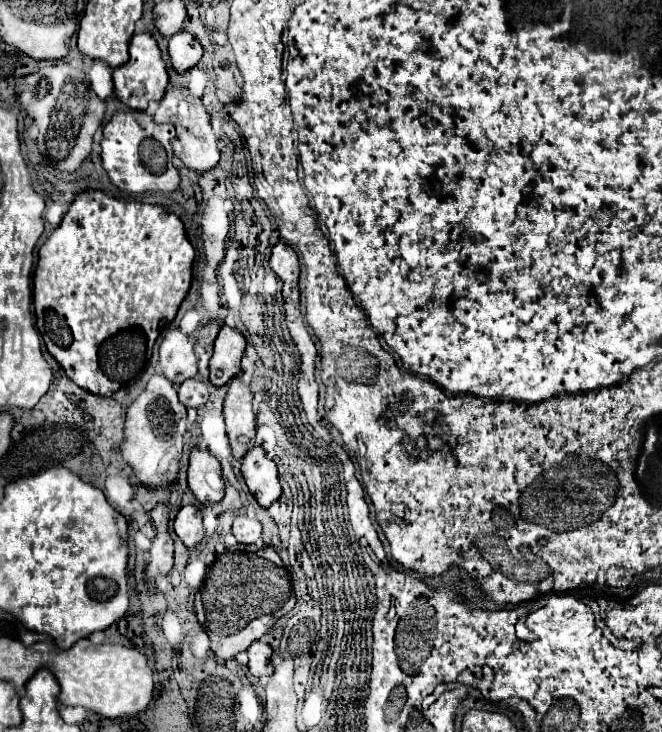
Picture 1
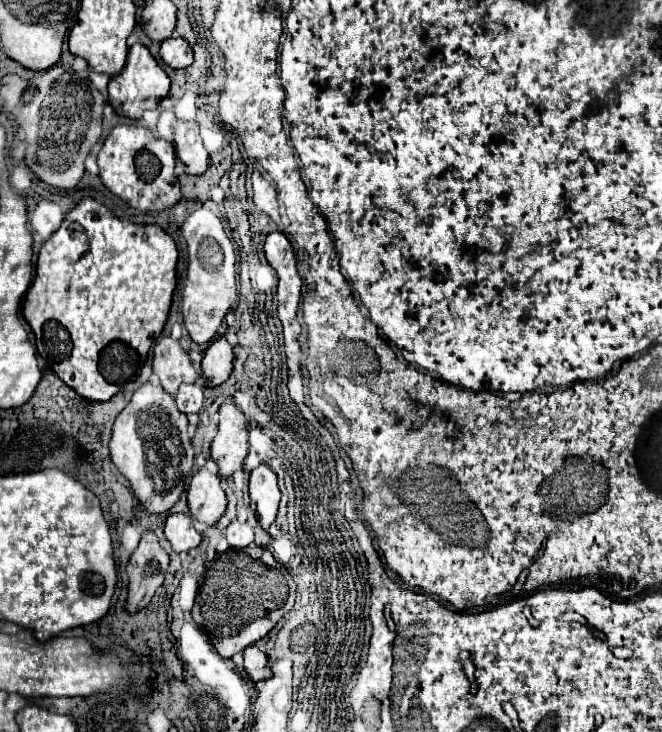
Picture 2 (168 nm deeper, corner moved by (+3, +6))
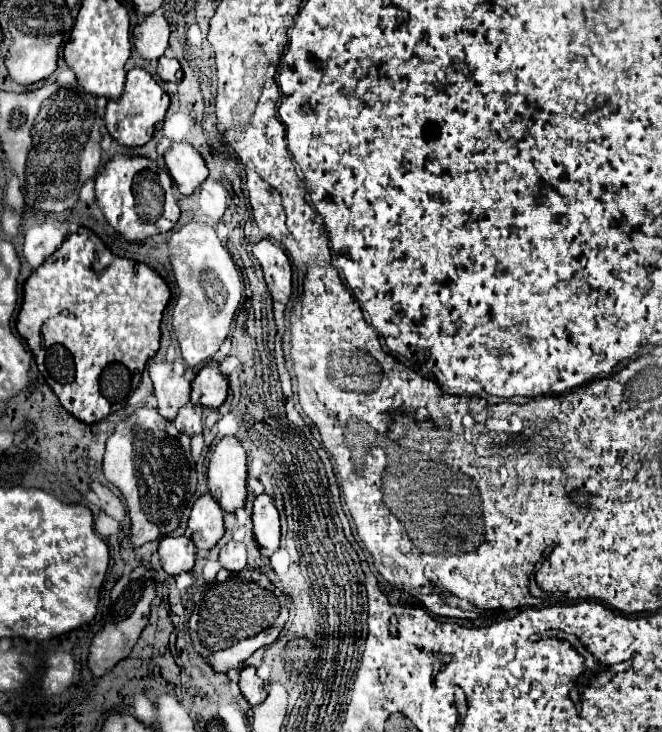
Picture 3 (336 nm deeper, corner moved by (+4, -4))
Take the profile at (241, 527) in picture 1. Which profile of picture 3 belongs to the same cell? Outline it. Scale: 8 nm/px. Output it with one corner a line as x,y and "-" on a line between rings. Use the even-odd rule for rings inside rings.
226,542
220,550
220,564
230,572
240,572
246,568
246,544
244,542

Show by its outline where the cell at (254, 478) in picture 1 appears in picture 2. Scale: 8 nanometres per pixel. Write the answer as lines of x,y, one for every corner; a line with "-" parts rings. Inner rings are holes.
261,464
251,472
249,480
249,494
251,494
251,508
259,518
259,524
269,530
269,526
277,518
279,506
279,486
277,476
271,472
267,464

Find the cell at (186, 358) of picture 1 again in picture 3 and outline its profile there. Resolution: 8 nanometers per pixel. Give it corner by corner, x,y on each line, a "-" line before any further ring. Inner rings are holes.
152,360
148,366
154,396
158,400
158,412
166,420
174,420
178,408
190,402
190,382
184,376
174,374
172,366
174,364
168,360

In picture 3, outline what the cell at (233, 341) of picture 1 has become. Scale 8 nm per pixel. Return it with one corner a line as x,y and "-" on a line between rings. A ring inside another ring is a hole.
208,362
192,382
192,402
200,402
210,408
218,408
226,400
228,382
220,372
218,362

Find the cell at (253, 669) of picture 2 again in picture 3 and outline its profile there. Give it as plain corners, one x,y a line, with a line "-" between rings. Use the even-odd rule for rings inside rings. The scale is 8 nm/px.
244,666
242,674
240,674
240,692
244,694
244,698
246,698
252,706
266,700
266,696
268,696
268,686
258,678
254,666

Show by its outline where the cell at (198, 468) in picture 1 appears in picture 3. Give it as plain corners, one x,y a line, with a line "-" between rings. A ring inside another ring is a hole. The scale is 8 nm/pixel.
202,494
192,506
188,528
198,550
210,550
224,536
224,510
212,498
212,494

